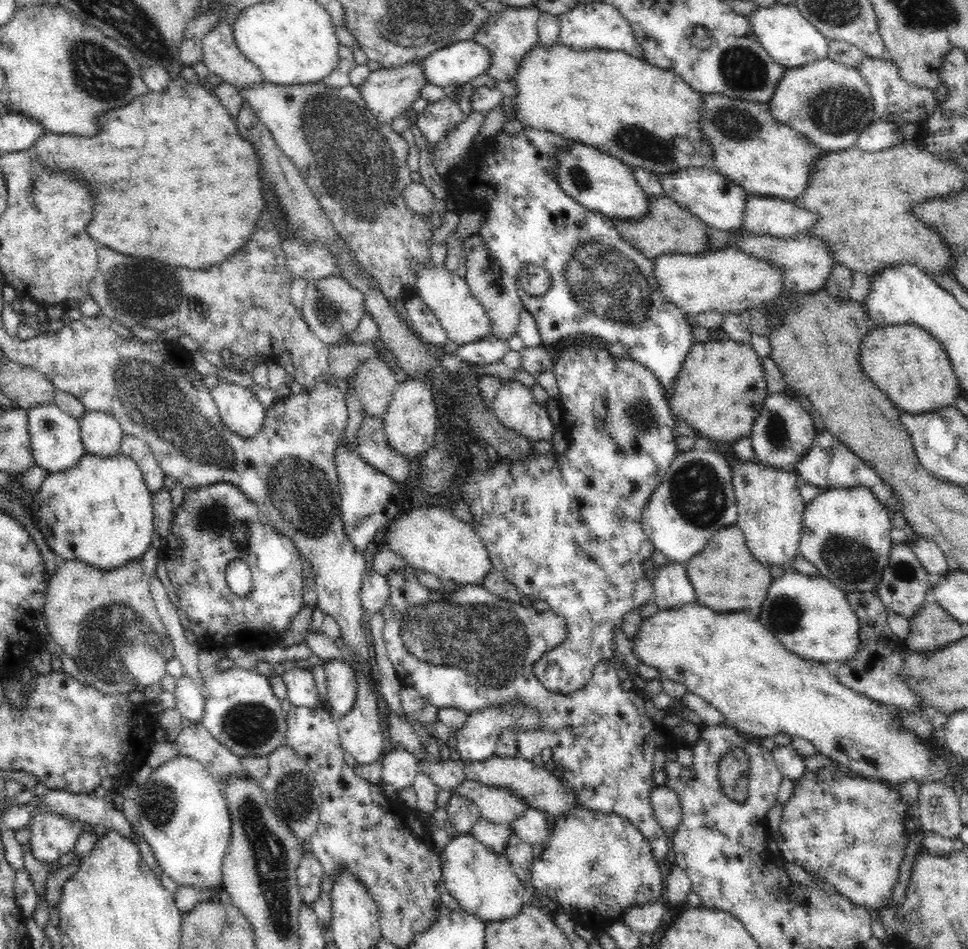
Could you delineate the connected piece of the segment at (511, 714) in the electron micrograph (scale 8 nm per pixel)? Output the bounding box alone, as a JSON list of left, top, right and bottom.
[456,703,540,763]

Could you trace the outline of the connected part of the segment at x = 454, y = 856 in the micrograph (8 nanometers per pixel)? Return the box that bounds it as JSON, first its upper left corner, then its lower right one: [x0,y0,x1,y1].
[440,833,528,923]

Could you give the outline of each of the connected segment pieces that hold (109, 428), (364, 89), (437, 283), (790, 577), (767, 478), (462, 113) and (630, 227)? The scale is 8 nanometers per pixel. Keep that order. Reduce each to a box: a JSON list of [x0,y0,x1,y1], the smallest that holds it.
[[79,411,125,457],[357,60,428,124],[415,261,491,345],[759,570,859,663],[731,459,807,566],[416,83,474,146],[611,195,712,260]]

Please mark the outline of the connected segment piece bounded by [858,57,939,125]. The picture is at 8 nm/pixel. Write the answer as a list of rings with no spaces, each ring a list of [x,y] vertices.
[[[866,58],[858,66],[863,79],[870,84],[872,104],[874,103],[875,120],[889,120],[898,125],[906,122],[920,124],[924,119],[932,116],[936,106],[935,94],[929,89],[918,84],[908,84],[899,75],[899,68],[890,60]]]

